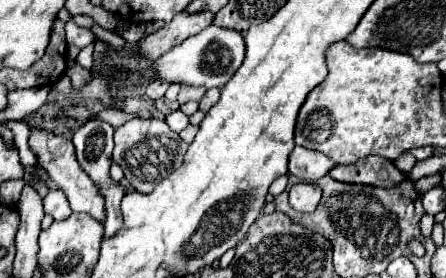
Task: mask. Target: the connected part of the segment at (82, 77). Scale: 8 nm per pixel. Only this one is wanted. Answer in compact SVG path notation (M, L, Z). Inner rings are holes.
M74 63L74 65L66 71L66 75L70 77L70 81L72 81L72 87L74 87L74 89L82 89L82 87L90 81L92 71L90 71L90 69L82 69L78 63Z

